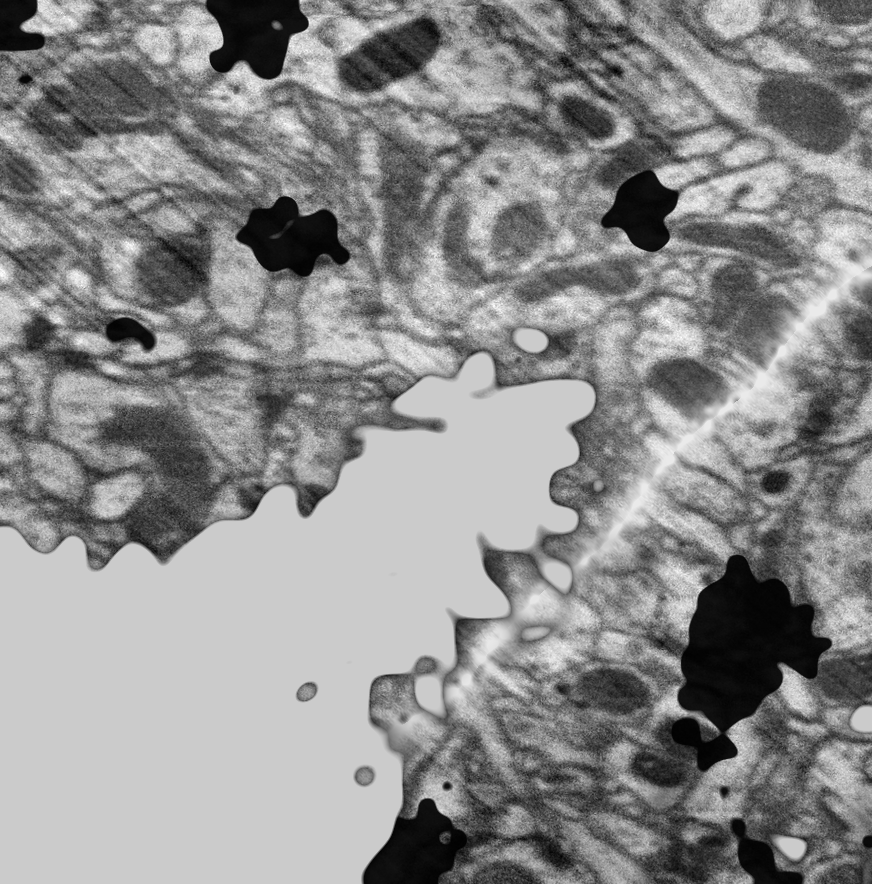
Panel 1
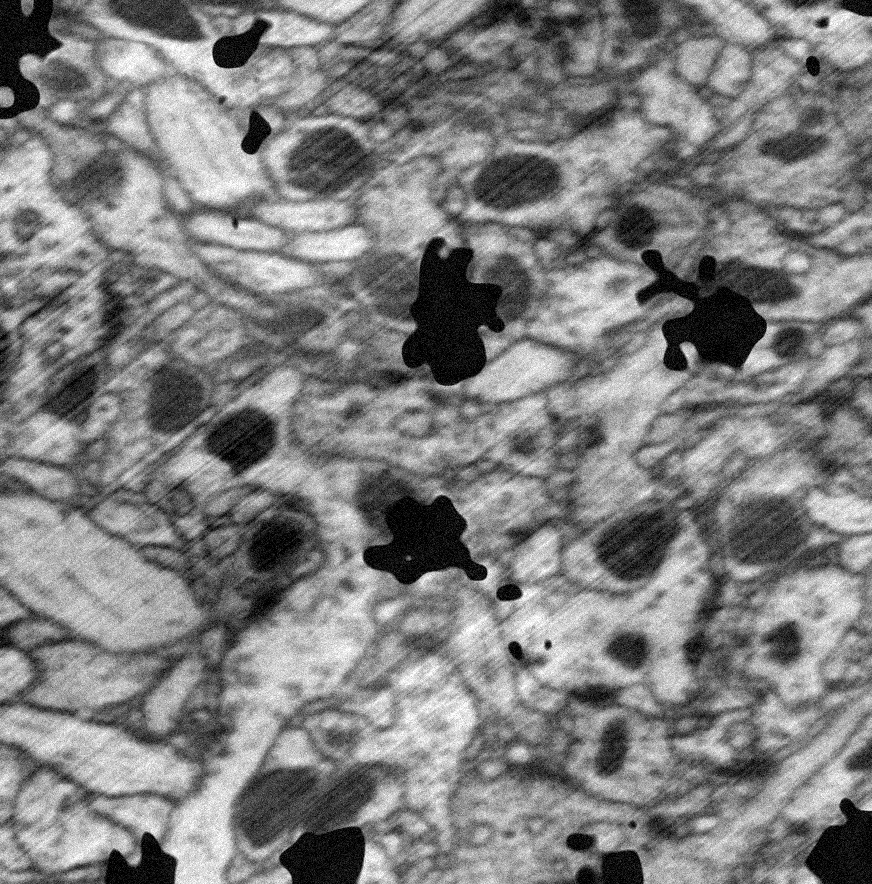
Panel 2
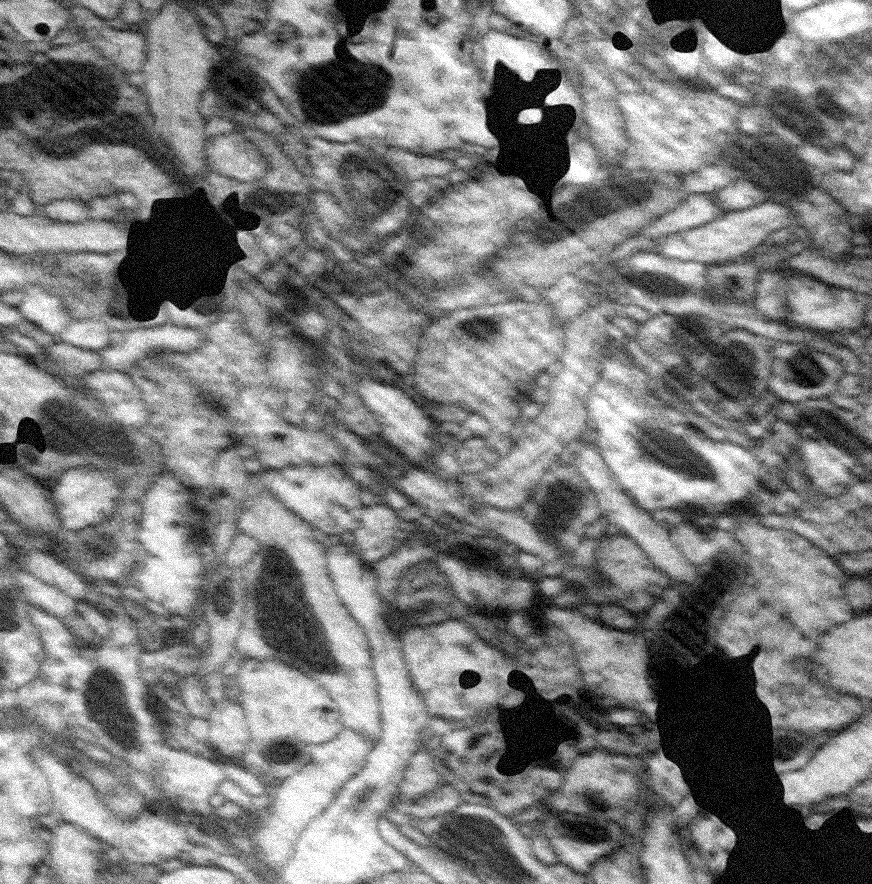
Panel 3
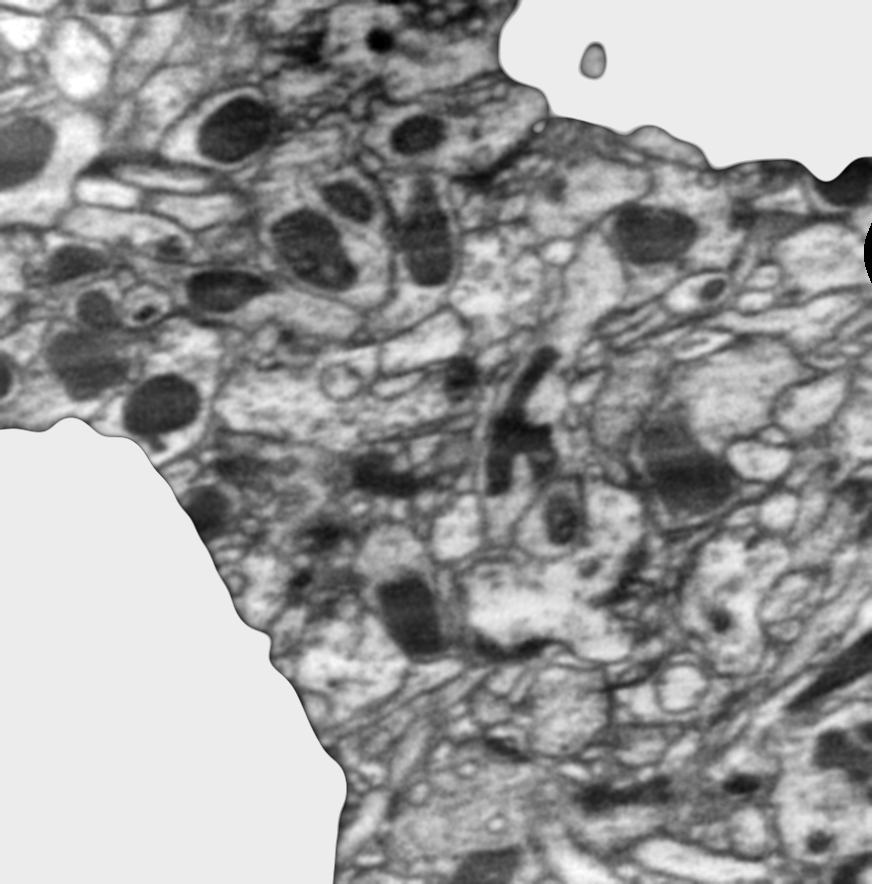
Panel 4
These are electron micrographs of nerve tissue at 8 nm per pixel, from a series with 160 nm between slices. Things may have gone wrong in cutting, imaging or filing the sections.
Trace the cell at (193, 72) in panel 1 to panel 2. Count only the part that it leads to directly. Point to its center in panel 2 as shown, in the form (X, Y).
(693, 59)

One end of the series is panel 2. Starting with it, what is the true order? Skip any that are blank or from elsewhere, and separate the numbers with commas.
2, 4, 1, 3

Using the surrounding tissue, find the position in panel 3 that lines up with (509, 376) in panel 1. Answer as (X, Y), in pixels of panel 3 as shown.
(461, 413)

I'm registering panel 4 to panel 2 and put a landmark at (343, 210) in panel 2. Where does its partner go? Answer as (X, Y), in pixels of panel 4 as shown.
(257, 179)

